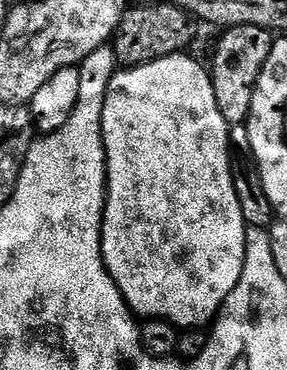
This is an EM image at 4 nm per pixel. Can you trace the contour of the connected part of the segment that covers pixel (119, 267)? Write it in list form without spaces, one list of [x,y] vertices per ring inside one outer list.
[[[186,54],[168,56],[141,64],[136,68],[121,70],[109,83],[109,93],[103,106],[101,137],[105,147],[105,215],[101,218],[101,258],[105,262],[105,272],[124,307],[134,317],[145,320],[166,320],[178,330],[201,328],[212,325],[217,319],[225,299],[235,290],[245,265],[245,246],[247,243],[247,224],[241,214],[241,200],[237,197],[237,188],[233,185],[233,168],[229,165],[230,127],[219,114],[215,102],[212,75],[203,65],[192,60]]]

